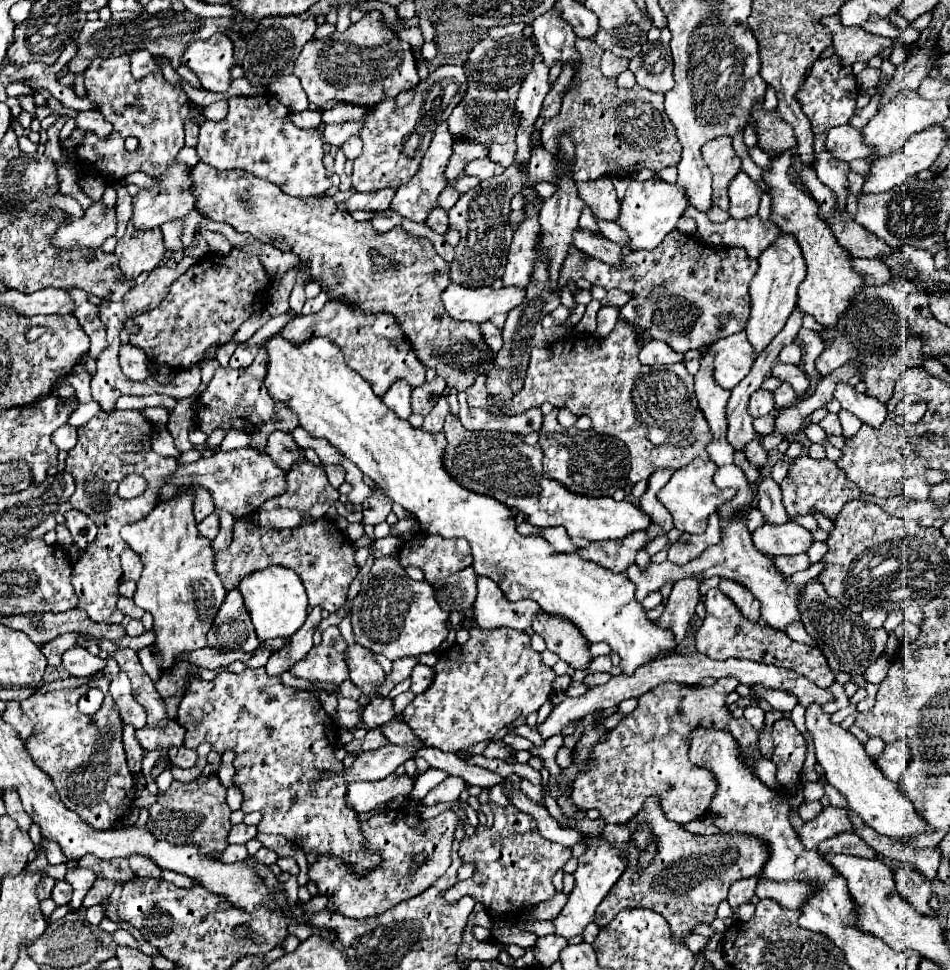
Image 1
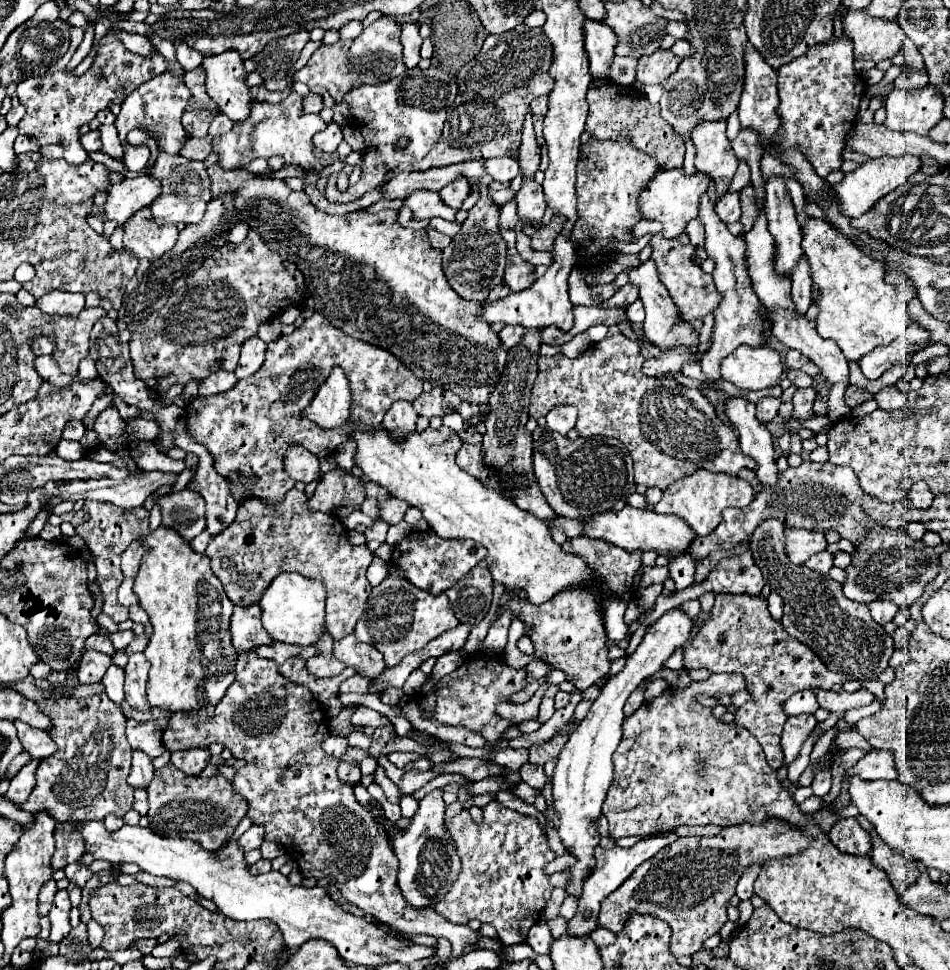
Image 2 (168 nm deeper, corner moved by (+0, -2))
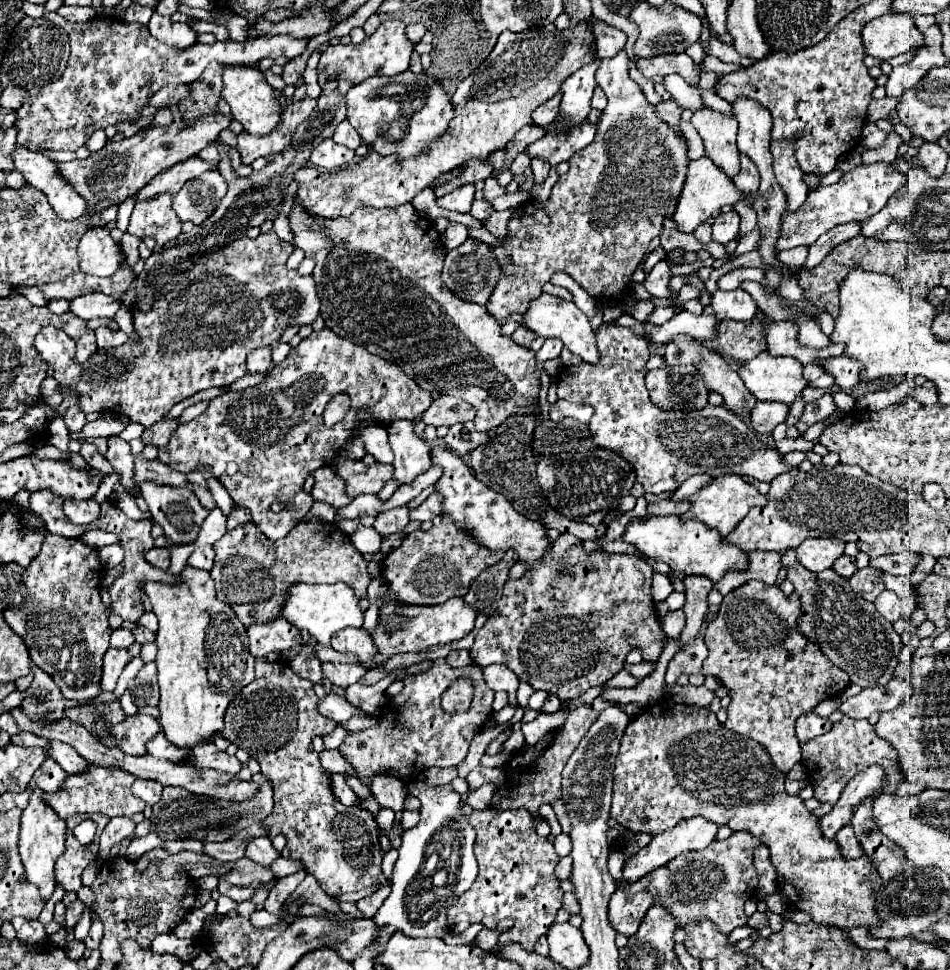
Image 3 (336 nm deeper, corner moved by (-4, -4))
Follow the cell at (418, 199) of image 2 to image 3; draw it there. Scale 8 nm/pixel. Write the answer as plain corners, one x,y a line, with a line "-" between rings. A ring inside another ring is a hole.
458,222
448,224
448,228
444,232
444,244
448,250
458,248
466,238
468,238
468,228
464,224
458,224

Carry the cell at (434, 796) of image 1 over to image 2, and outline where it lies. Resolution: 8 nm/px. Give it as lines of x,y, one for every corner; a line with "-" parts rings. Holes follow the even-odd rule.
432,790
420,800
420,808
416,810
412,824
402,834
392,836
394,854
400,860
398,866
398,888
406,904
412,908
428,908
438,900
444,900
446,892
454,886
454,880
460,872
460,858
456,854
454,842
448,840
448,830
444,824
446,804
442,800
442,790

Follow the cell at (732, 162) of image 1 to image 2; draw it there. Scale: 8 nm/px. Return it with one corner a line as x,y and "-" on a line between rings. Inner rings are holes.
726,120
696,124
692,128
692,140
698,150
696,168
706,170
716,184
716,192
724,196
738,168
738,158
726,138

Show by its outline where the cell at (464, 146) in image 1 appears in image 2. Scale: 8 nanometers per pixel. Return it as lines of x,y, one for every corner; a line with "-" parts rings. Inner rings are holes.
458,178
458,180
454,180
452,184
444,186
438,194
440,194
440,198
442,198
442,202
444,202
446,206
450,206
450,208
454,208
454,210
460,210
462,202
464,202
464,200
468,198
468,194
470,194
470,182
468,182
468,178

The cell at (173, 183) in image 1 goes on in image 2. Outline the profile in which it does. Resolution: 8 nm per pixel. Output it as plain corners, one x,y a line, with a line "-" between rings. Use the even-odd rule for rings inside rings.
158,152
158,158
156,158
150,174
154,178
160,178
160,182
162,182
162,194
150,206
156,224
178,224
178,222
196,224
198,220
202,220
206,204
212,198
210,178
208,178
204,162
188,162
180,156
170,156
166,152

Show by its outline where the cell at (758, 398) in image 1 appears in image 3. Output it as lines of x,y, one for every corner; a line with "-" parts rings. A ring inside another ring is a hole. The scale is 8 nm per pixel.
758,402
750,412
750,424
756,432
772,432
776,424
784,422
788,416
788,406
778,402

